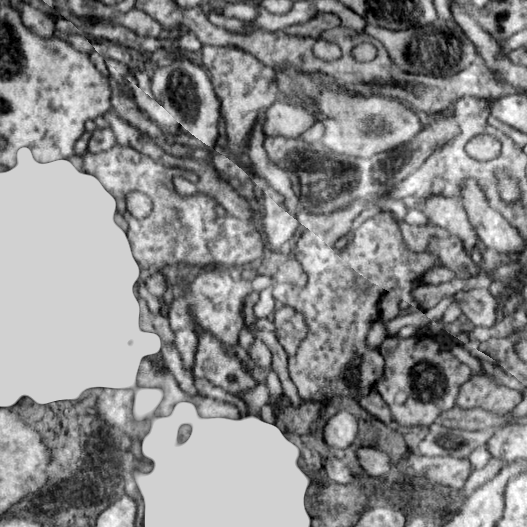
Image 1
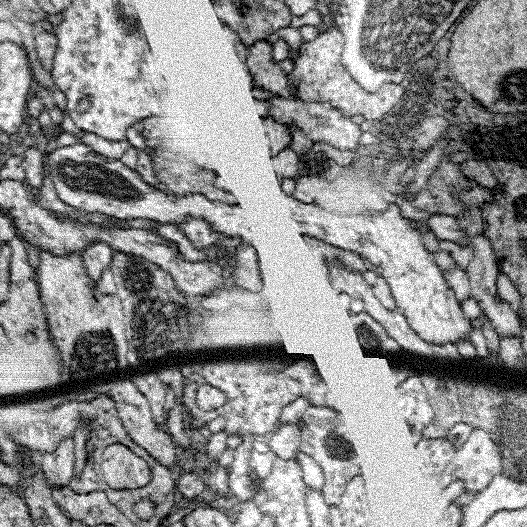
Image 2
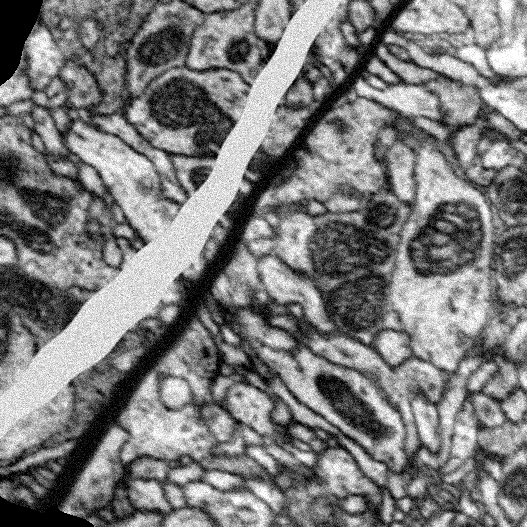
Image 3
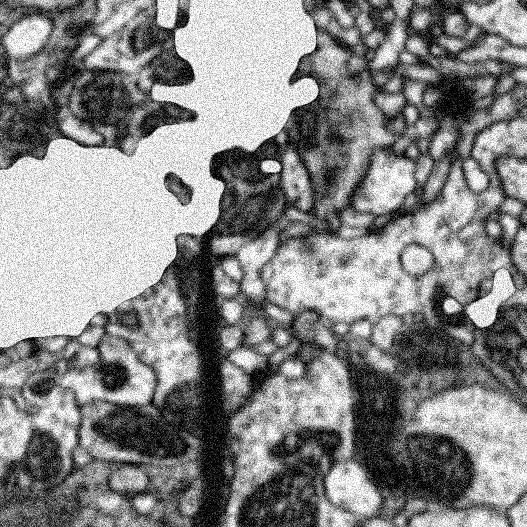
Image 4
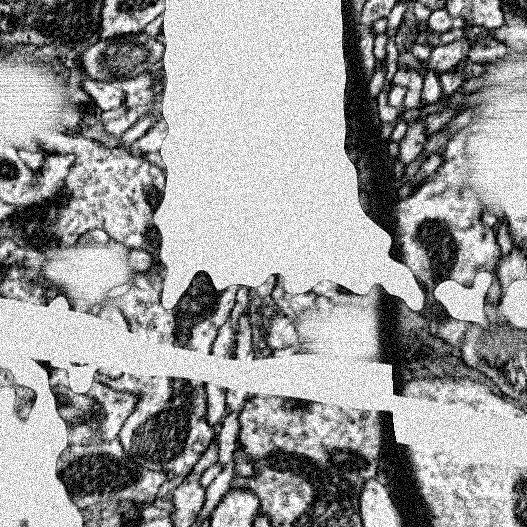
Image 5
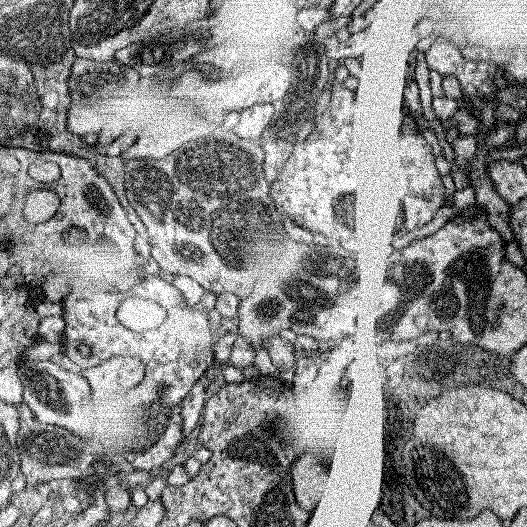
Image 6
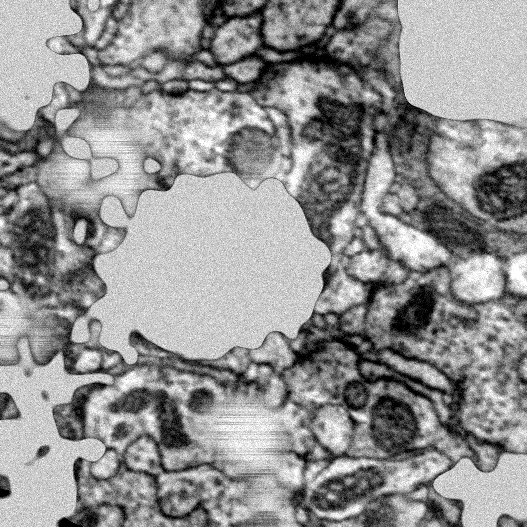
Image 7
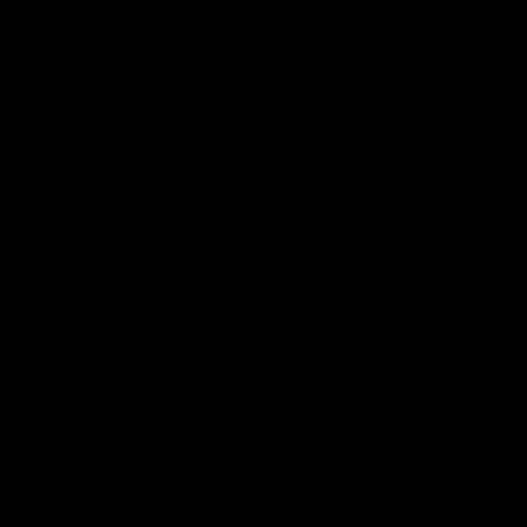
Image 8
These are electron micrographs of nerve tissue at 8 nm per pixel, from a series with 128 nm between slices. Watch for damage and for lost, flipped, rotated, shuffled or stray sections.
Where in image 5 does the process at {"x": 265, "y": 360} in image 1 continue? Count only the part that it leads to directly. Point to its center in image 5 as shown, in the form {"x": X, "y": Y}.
{"x": 295, "y": 299}

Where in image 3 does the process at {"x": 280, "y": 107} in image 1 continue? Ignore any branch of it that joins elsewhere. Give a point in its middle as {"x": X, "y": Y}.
{"x": 393, "y": 347}

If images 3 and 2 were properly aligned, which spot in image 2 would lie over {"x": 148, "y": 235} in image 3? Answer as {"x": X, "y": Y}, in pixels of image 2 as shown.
{"x": 410, "y": 265}

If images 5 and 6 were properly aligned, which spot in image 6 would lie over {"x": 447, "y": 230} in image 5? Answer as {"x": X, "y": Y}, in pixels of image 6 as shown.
{"x": 485, "y": 256}

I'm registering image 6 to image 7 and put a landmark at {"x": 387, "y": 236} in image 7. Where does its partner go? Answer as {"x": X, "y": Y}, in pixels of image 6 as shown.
{"x": 317, "y": 372}

